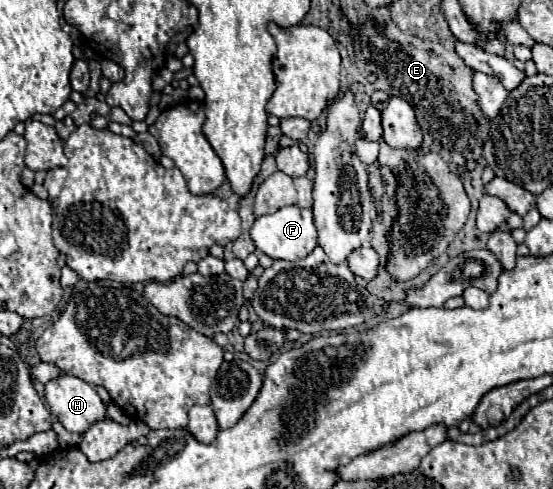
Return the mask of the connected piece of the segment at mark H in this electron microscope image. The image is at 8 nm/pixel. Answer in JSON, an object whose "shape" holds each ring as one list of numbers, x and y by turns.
{"shape":[[75,376,49,380,45,384,45,398,51,412,69,432,83,434,91,424,107,418,107,408,95,388]]}

